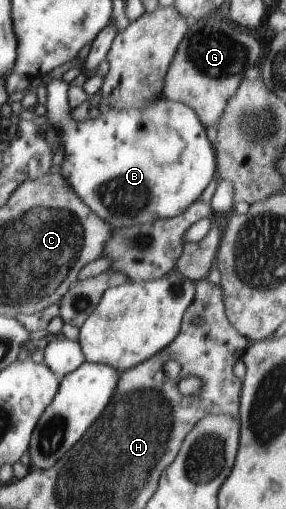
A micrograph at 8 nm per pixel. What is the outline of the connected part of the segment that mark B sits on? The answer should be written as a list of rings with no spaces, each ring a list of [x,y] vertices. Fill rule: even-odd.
[[[51,79],[47,83],[47,113],[41,123],[56,140],[61,175],[65,181],[72,185],[77,197],[111,227],[127,227],[179,216],[199,200],[209,182],[217,178],[214,145],[209,141],[200,118],[188,105],[161,97],[145,109],[109,109],[95,119],[88,116],[84,121],[76,122],[72,117],[69,87],[62,79]]]

